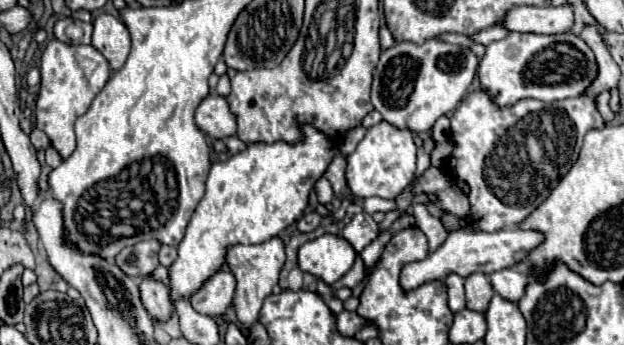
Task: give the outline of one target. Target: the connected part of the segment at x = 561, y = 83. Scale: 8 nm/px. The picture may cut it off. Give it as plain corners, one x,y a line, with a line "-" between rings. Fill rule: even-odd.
509,33
505,39
487,45
479,63
481,89
493,99
497,107
511,107
521,99
539,99
545,103
557,99
579,97
597,73
597,63
589,45
573,35
535,35
535,33

